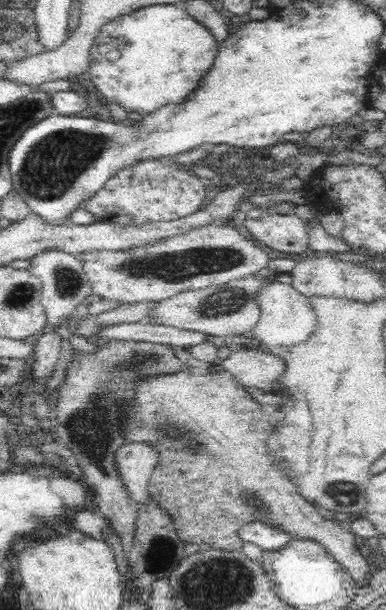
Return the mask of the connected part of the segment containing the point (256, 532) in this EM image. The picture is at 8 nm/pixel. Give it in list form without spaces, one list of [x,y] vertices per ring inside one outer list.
[[[260,521],[246,523],[243,527],[240,527],[237,534],[244,544],[250,542],[263,551],[270,552],[283,548],[288,542],[292,541],[286,532],[274,529],[274,527],[266,527],[266,524]]]

